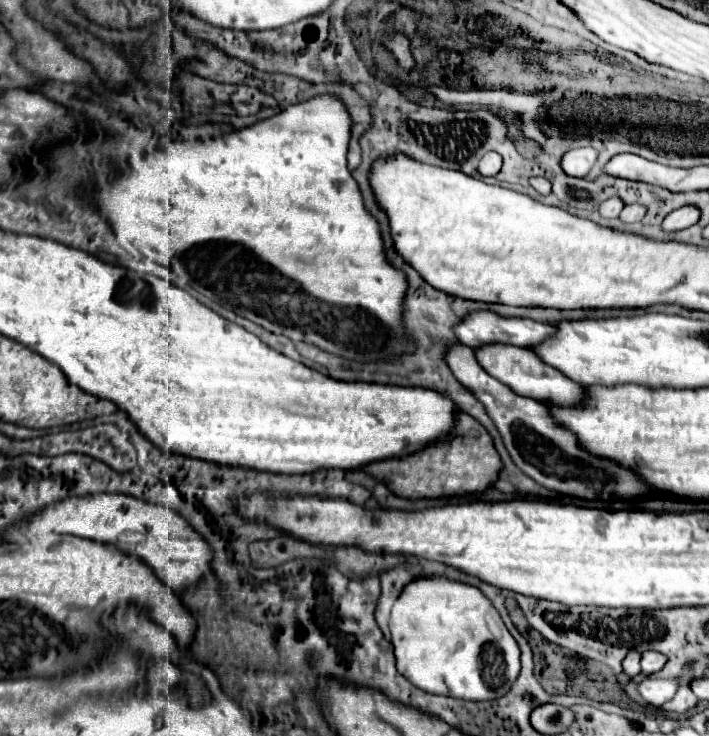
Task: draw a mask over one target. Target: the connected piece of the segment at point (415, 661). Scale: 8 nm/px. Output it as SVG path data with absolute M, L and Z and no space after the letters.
M422 577L406 585L400 599L396 599L390 617L392 645L396 653L398 671L418 689L434 695L450 695L464 701L492 701L510 691L520 675L520 649L506 629L500 613L472 585L450 581L444 577Z

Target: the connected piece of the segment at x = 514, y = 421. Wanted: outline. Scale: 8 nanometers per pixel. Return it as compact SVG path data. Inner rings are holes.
M452 343L452 347L444 351L444 361L448 361L448 367L456 375L456 379L464 387L468 387L468 391L472 391L476 399L480 399L480 403L484 403L484 409L488 411L488 417L494 421L496 429L500 431L512 461L538 485L552 489L556 493L574 495L586 501L642 499L640 477L636 477L632 471L616 467L614 463L606 459L600 459L582 451L576 445L576 437L570 431L558 427L552 421L546 407L542 407L534 399L516 395L508 385L488 375L474 359L474 353L470 347L462 343Z

